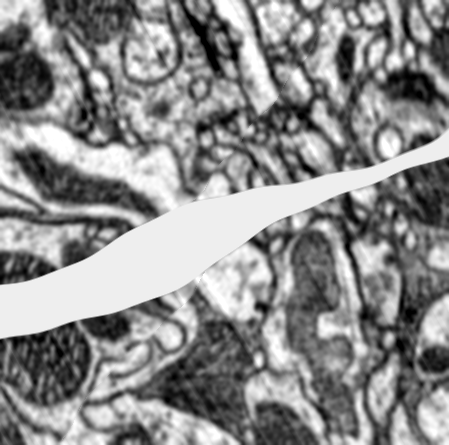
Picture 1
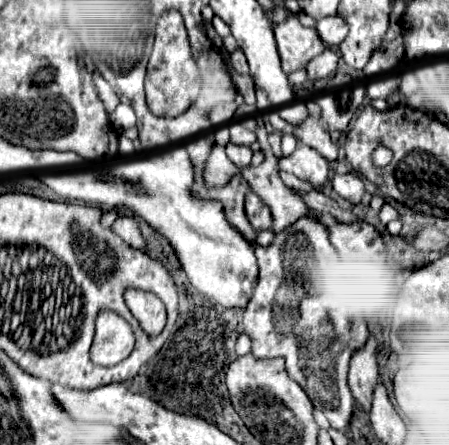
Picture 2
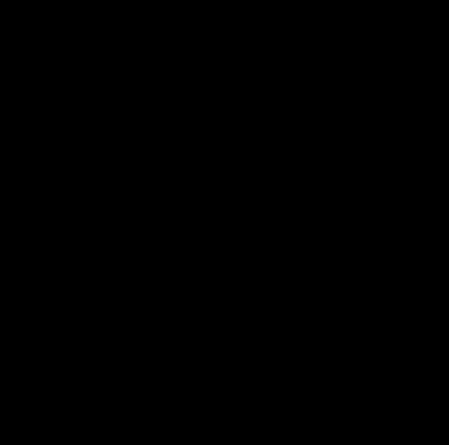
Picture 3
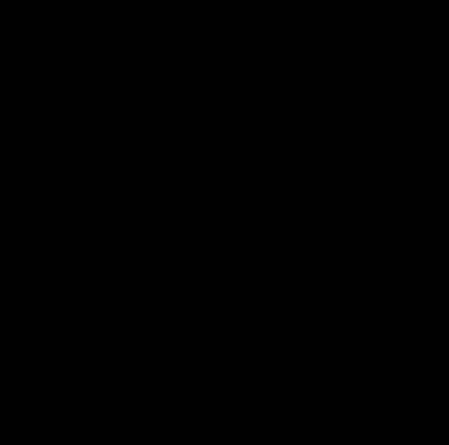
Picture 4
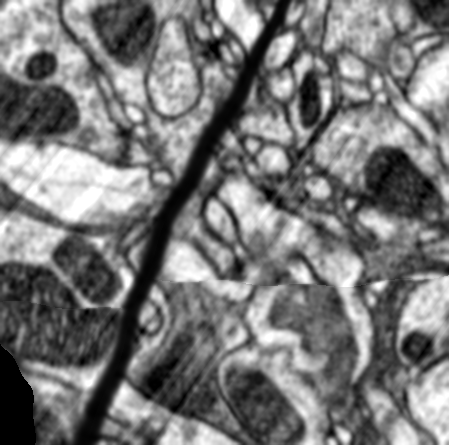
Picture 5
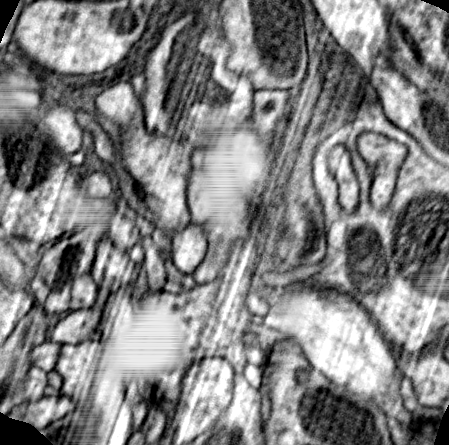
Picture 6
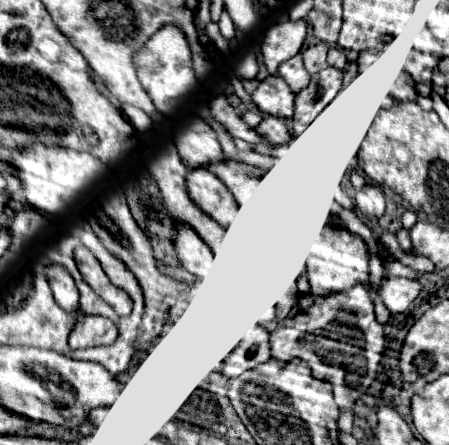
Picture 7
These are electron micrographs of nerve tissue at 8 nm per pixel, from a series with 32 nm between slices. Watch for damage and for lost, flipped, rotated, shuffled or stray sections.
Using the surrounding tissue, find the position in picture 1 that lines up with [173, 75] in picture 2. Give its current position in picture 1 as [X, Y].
[151, 46]

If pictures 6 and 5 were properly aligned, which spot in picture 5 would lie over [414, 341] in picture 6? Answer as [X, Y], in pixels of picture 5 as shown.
[1, 216]

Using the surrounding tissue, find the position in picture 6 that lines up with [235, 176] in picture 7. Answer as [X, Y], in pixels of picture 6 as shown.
[173, 205]

